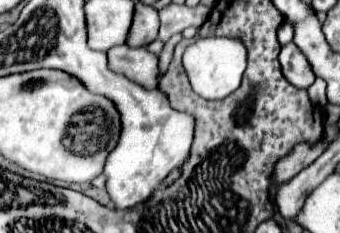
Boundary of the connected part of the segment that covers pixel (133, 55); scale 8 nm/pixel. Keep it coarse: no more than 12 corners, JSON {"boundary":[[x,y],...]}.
{"boundary":[[114,46],[110,68],[144,88],[158,88],[158,56],[146,48]]}

